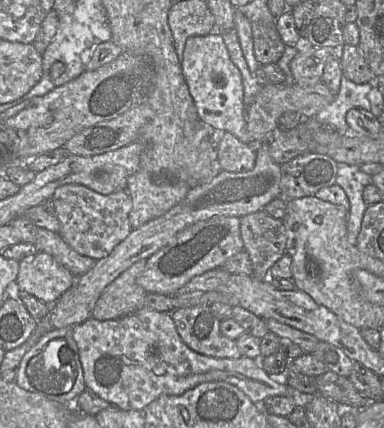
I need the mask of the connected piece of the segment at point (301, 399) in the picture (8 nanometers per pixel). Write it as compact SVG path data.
M147 307L120 318L96 320L89 318L73 326L73 339L79 351L86 389L122 410L141 410L162 395L181 395L203 382L223 381L242 390L255 404L261 405L272 396L292 397L296 406L305 407L314 394L301 393L288 386L282 377L269 375L260 360L241 356L237 359L215 358L197 353L189 348L177 332L175 322L168 312L159 312Z

